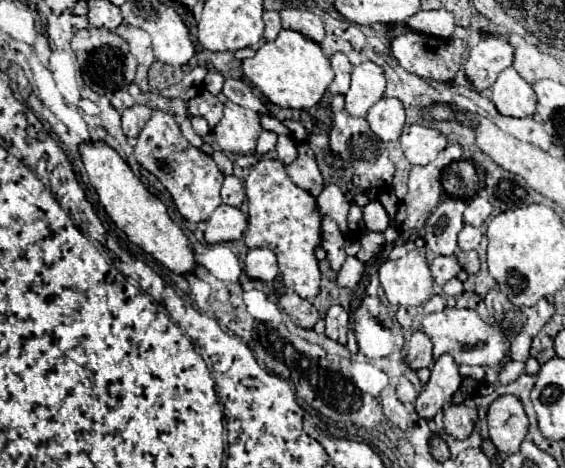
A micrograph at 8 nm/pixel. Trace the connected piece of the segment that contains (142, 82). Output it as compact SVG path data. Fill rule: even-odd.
M120 24L114 32L128 42L130 52L132 52L134 58L138 60L138 68L136 68L136 78L134 78L134 82L140 86L140 90L146 92L146 90L148 90L146 72L148 72L148 68L150 68L150 64L152 64L152 60L154 60L148 32L140 30L140 28L134 28L134 26L128 26L128 24Z

